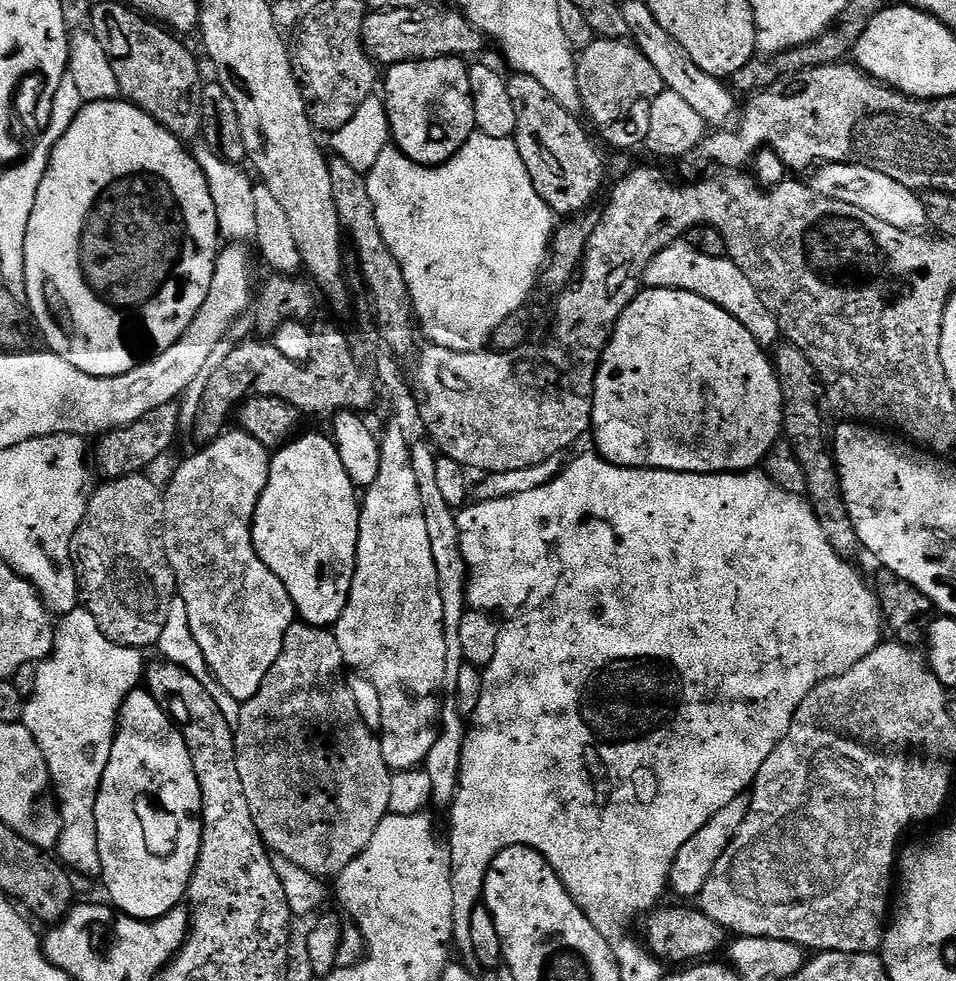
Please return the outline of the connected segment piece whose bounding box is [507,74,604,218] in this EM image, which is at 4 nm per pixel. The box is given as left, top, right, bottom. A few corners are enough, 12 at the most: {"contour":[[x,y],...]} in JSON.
{"contour":[[507,77],[515,142],[560,218],[604,184],[588,132],[534,78]]}

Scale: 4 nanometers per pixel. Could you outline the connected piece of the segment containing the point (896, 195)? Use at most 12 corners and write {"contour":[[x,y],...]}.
{"contour":[[822,164],[810,187],[903,232],[929,227],[923,199],[870,166]]}

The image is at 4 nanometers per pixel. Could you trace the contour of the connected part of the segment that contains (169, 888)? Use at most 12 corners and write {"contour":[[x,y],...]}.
{"contour":[[120,707],[96,806],[107,899],[157,920],[204,829],[179,728]]}

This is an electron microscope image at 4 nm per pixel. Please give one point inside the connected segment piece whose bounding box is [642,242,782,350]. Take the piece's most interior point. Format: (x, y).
(678, 267)

